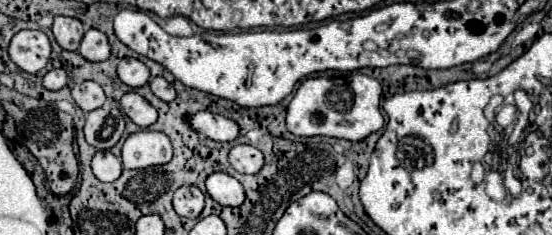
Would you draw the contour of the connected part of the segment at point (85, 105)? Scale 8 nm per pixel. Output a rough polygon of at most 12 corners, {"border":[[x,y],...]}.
{"border":[[77,82],[71,96],[83,112],[105,104],[97,82]]}

